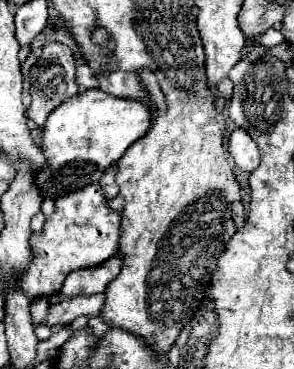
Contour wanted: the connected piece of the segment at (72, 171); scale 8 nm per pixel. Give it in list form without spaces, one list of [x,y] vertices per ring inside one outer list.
[[[150,68],[140,70],[142,88],[148,94],[148,102],[116,98],[112,94],[100,92],[98,88],[82,90],[72,98],[64,100],[46,120],[40,130],[42,152],[48,160],[48,166],[38,172],[38,188],[48,198],[60,198],[62,192],[78,190],[86,184],[98,182],[106,168],[114,166],[120,156],[142,138],[152,124],[152,112],[166,110],[166,98],[160,90],[160,84]]]

